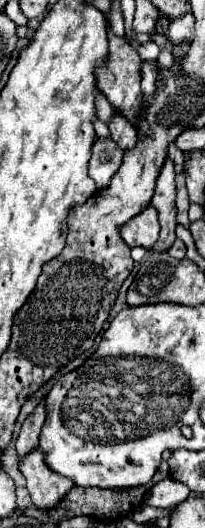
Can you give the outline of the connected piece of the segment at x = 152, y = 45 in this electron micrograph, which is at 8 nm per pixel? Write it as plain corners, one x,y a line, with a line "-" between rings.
148,42
144,46
138,46
138,44
132,44
132,46
138,50
142,60
156,60
158,54
160,54
160,48
156,46
156,42

